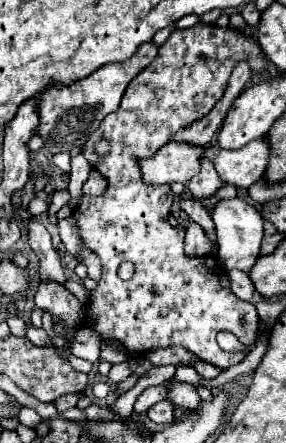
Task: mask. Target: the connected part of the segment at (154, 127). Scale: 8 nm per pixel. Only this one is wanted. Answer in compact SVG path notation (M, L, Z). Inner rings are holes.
M197 22L191 28L185 30L173 30L169 40L159 48L157 60L141 72L141 76L135 76L121 100L121 106L117 112L111 112L105 116L105 120L99 124L97 132L89 136L85 142L81 154L97 168L107 180L109 186L101 196L83 196L73 210L73 218L79 228L79 238L81 242L91 248L101 264L103 264L103 274L99 280L97 290L91 296L91 304L87 306L87 314L95 318L95 328L101 336L105 338L115 338L119 340L129 352L139 354L149 348L161 348L161 346L173 346L179 344L191 354L195 354L199 360L219 366L221 370L227 370L235 364L239 364L245 358L245 352L225 352L217 346L215 334L221 330L233 332L239 340L243 340L245 346L251 346L256 339L259 316L255 306L251 302L239 300L231 292L231 282L227 278L227 270L221 268L221 264L211 258L187 258L183 252L185 229L183 227L173 227L168 222L171 214L171 204L173 204L173 192L171 186L153 186L143 182L143 174L139 164L135 162L137 158L149 158L153 152L157 152L163 144L171 140L171 136L187 128L189 124L201 120L211 112L215 102L221 100L223 92L227 90L229 78L233 68L239 62L247 62L251 66L251 72L267 72L267 60L259 44L255 42L255 36L247 36L245 32L239 32L231 26L221 28L215 24L205 24ZM99 138L107 138L111 142L111 154L107 158L95 158L93 146ZM123 260L131 260L135 264L135 274L131 280L123 282L117 276L117 268Z

